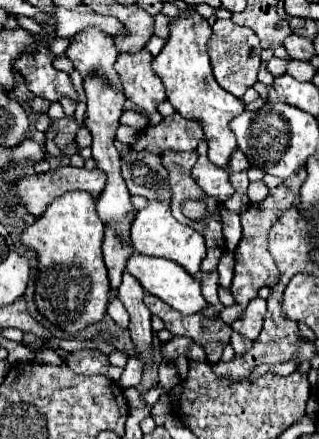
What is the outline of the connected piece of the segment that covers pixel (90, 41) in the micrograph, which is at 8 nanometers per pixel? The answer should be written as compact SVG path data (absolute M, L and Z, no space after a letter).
M100 29L82 31L72 39L72 45L68 47L66 57L74 63L74 69L80 71L84 79L102 77L116 91L124 93L122 81L114 71L118 49L114 47L114 41L110 35L102 33Z

